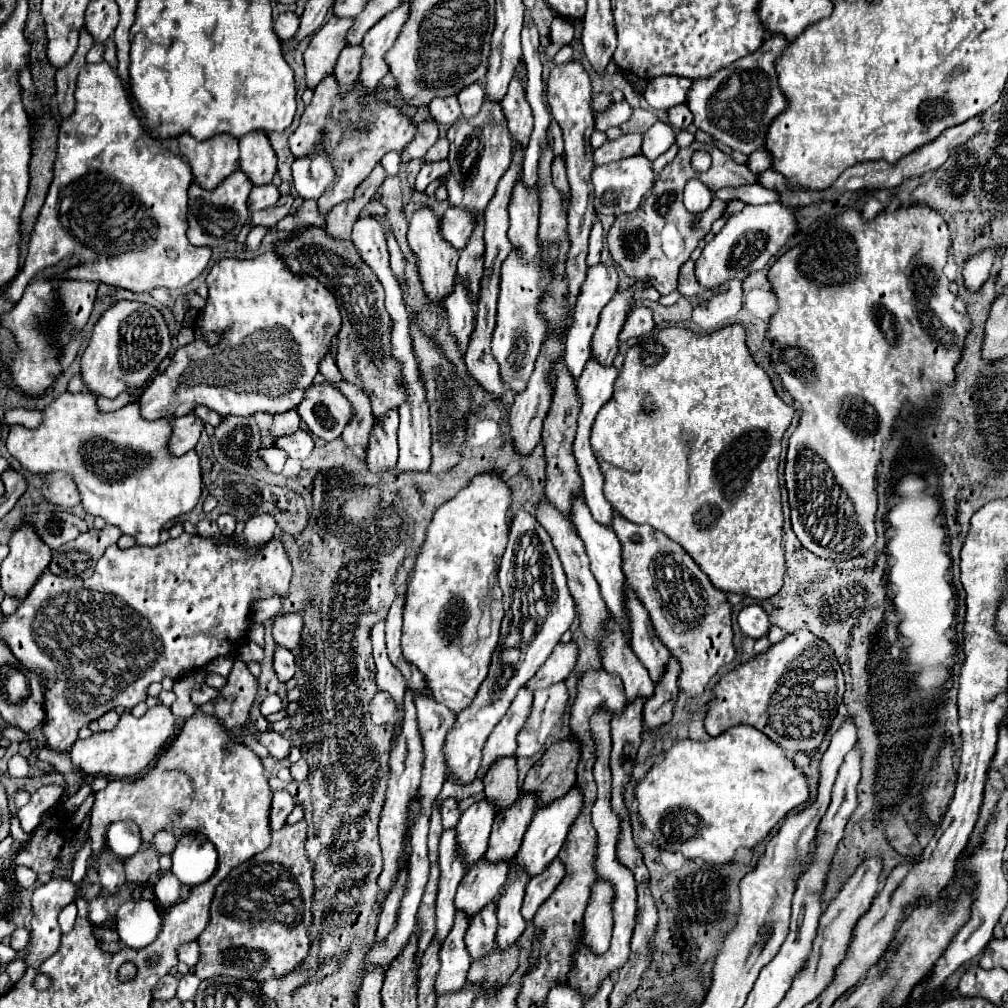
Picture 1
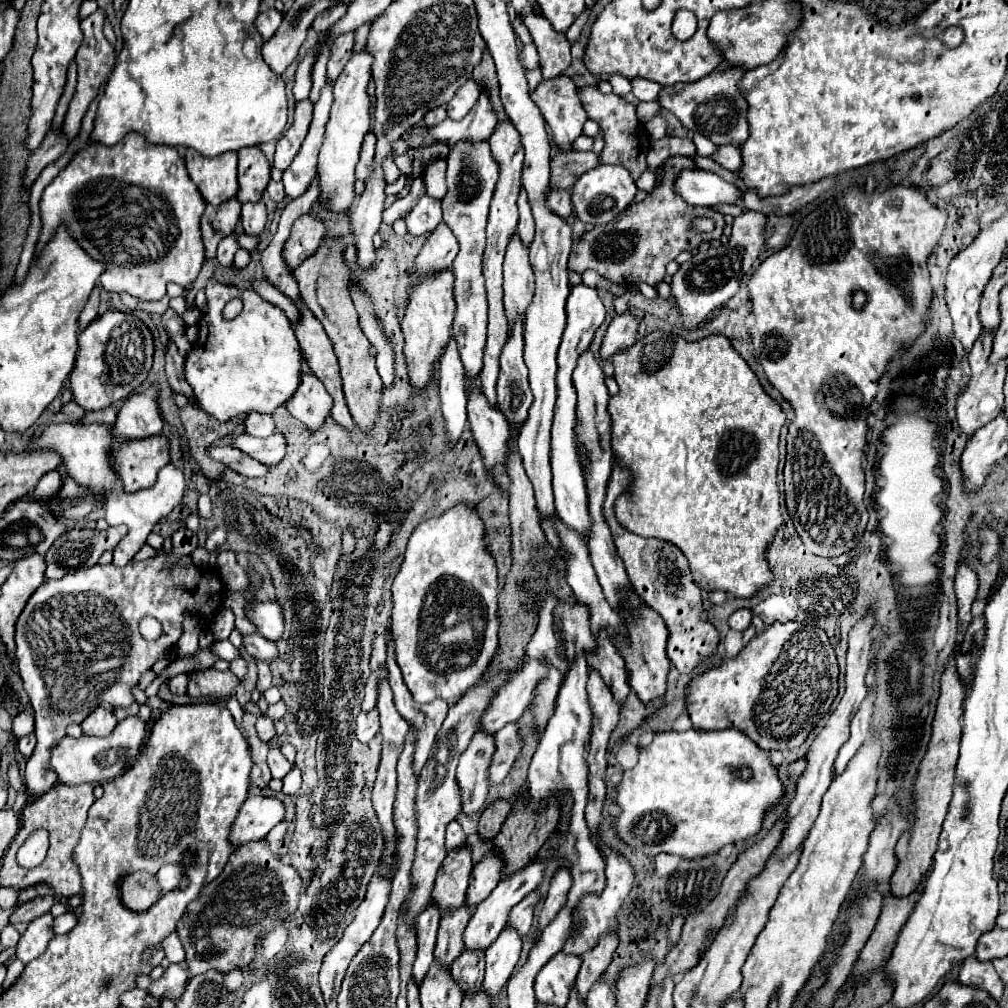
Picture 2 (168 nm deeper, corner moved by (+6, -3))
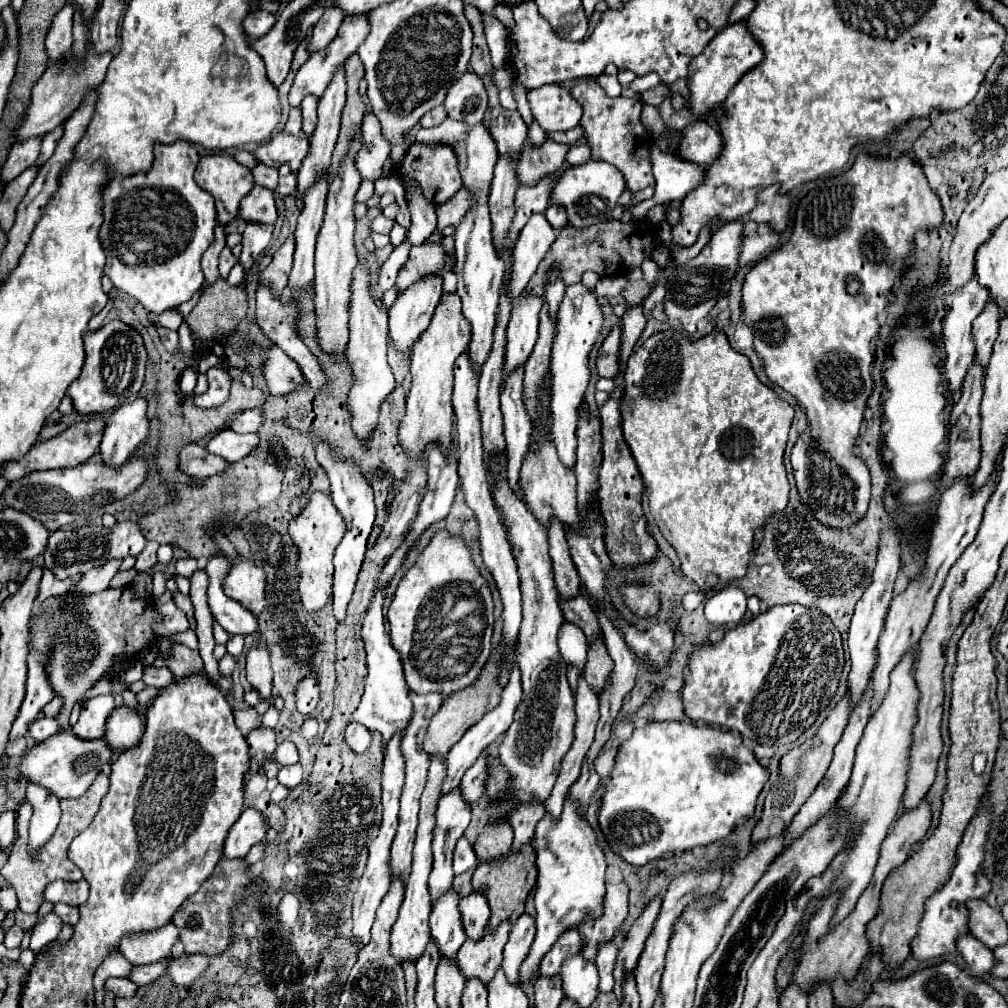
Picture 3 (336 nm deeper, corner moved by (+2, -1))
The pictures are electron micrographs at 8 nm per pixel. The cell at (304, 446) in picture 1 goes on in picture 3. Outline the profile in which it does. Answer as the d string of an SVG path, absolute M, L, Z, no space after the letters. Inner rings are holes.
M223 429L211 437L205 449L229 463L235 463L235 461L241 461L245 455L249 455L249 451L257 447L257 443L259 443L259 437L255 433L239 435L231 429Z

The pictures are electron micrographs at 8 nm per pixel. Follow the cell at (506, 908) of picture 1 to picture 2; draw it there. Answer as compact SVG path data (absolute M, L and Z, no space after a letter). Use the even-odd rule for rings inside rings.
M505 925L499 937L485 951L487 967L485 967L483 989L489 997L495 997L499 989L505 985L505 981L509 979L519 961L519 953L521 953L521 937L517 929Z

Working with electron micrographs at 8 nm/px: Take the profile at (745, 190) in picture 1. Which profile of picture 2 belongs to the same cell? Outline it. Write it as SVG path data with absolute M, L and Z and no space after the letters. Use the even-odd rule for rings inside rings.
M703 169L683 171L677 177L675 191L679 191L689 205L709 205L709 207L719 203L737 205L743 199L743 191L739 187Z

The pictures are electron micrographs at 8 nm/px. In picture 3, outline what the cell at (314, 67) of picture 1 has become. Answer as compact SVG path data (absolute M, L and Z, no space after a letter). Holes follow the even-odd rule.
M305 97L301 103L301 113L303 113L303 131L305 135L313 135L317 127L317 99L315 97Z

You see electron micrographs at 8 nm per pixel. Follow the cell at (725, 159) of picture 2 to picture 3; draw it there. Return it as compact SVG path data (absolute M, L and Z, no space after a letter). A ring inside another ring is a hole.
M693 121L681 131L679 141L679 157L689 163L707 165L713 163L719 157L719 151L723 147L723 141L719 139L719 133L715 127L711 127L705 121Z

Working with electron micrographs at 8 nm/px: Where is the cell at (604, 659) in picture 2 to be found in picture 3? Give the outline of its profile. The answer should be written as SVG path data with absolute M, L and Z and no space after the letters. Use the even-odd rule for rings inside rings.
M577 595L577 597L567 599L567 601L561 599L561 607L563 607L565 619L571 621L571 623L575 623L577 627L581 627L589 641L591 641L595 635L603 639L603 633L601 633L597 615L595 615L595 611L591 609L589 601L587 601L583 595Z

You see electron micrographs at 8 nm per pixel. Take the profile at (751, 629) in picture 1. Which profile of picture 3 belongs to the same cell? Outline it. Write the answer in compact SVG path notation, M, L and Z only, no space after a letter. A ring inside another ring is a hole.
M727 585L723 591L713 593L705 605L705 617L713 625L737 625L747 609L747 595L735 587Z

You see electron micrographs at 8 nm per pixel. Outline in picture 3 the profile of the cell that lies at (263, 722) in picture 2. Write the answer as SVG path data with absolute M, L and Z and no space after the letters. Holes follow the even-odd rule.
M259 727L259 729L253 729L249 735L247 735L247 743L251 749L263 753L265 757L271 757L277 743L275 743L275 729L265 729L265 727Z

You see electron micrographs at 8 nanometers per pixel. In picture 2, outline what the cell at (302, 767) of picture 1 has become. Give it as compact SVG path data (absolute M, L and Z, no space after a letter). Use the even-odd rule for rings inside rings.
M293 767L285 777L283 777L283 793L285 795L297 795L301 789L302 776L299 767Z

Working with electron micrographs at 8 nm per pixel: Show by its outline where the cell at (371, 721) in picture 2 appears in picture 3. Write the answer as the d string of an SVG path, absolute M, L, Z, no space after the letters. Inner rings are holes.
M349 723L345 729L345 741L353 753L363 753L369 747L371 733L359 727L359 723Z

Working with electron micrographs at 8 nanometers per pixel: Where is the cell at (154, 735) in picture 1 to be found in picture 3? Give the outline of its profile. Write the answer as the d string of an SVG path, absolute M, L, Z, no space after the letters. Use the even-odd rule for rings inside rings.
M59 731L53 737L27 749L17 769L19 775L29 783L37 783L55 797L65 799L65 797L81 797L91 787L95 773L101 771L103 763L113 763L113 751L103 739L83 741L79 737L73 737L69 731Z

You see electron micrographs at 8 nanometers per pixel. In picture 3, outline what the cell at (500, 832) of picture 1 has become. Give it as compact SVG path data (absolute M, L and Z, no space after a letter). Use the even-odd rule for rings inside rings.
M471 893L459 901L459 911L461 911L461 921L467 937L479 941L485 935L485 927L489 919L487 899L483 899L483 895Z

